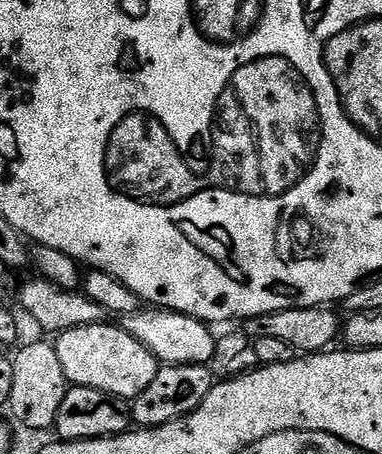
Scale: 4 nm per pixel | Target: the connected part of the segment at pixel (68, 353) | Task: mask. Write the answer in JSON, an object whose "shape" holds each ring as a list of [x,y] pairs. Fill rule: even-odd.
{"shape":[[[109,324],[84,325],[56,338],[59,363],[63,363],[65,378],[70,386],[91,387],[116,397],[132,399],[143,395],[143,391],[147,391],[148,385],[155,380],[159,368],[157,357],[120,324]]]}

